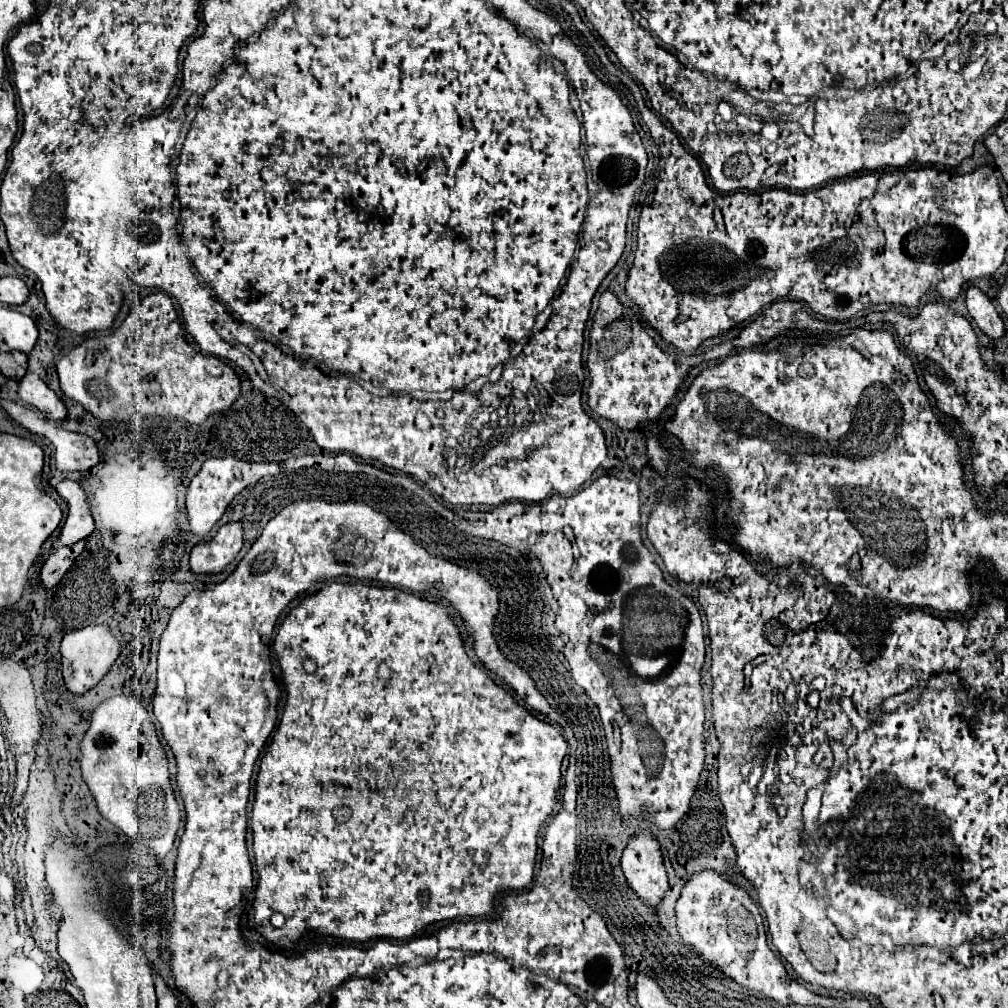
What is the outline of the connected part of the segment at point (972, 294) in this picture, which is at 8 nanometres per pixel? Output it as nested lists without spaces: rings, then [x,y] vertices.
[[[968,288],[966,292],[966,306],[968,306],[968,312],[970,316],[974,318],[974,322],[978,324],[978,328],[992,336],[992,338],[1002,338],[1006,328],[1004,328],[1004,322],[1000,318],[1000,314],[996,312],[996,308],[992,306],[990,298],[980,290],[980,288]]]

